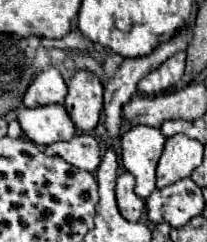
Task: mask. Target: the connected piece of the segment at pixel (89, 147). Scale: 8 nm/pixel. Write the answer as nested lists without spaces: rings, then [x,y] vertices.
[[[76,134],[66,142],[50,144],[46,146],[44,154],[60,156],[68,164],[86,172],[94,172],[100,164],[100,144],[90,134]]]

